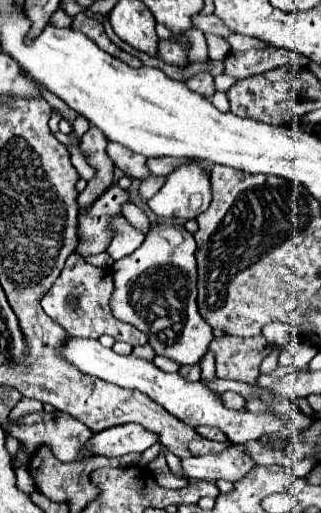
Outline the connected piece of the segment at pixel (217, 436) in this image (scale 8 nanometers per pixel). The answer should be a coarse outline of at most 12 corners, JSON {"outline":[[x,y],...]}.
{"outline":[[199,427],[197,433],[211,441],[227,441],[227,435],[215,427]]}

